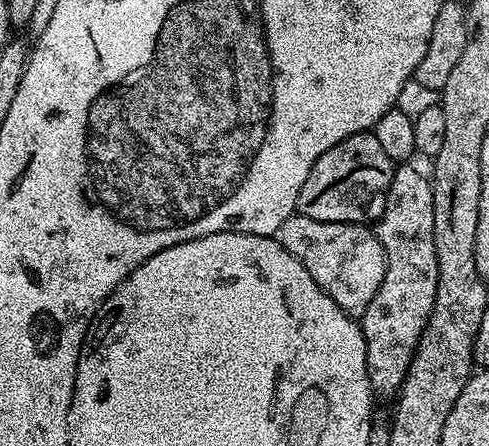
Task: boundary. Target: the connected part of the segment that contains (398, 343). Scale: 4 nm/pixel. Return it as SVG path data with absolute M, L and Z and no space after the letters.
M401 165L394 170L393 180L389 186L389 192L385 195L385 208L381 218L376 220L375 230L377 240L385 250L385 272L383 273L383 285L379 285L379 293L371 297L371 305L359 316L361 332L365 338L367 349L367 373L369 383L373 386L378 396L396 396L405 384L405 378L409 373L409 366L413 361L413 355L417 352L419 337L431 317L431 309L435 305L435 293L437 292L437 258L435 257L435 209L433 208L433 184L430 176L425 175L413 165Z

